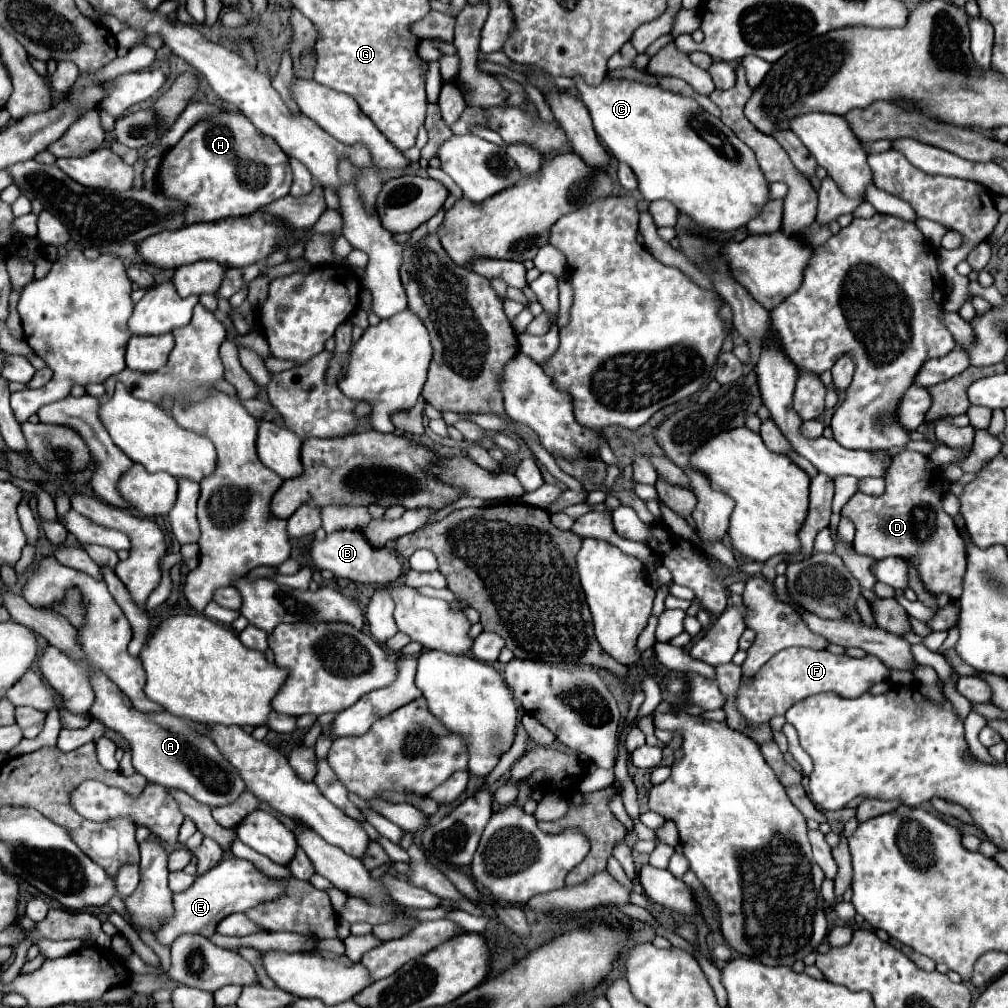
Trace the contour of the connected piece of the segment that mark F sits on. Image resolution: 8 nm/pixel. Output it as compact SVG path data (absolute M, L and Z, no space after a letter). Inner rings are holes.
M789 647L771 657L769 665L761 667L757 675L743 679L733 697L733 703L737 711L745 717L747 725L753 727L769 723L775 715L785 715L785 711L793 703L799 703L809 695L835 693L841 697L859 697L869 691L873 683L879 683L885 677L889 677L889 669L881 663L881 659L873 655L855 659L849 655L833 655L825 649L817 651L805 647Z

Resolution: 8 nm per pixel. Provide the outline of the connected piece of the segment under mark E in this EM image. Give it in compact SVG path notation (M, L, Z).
M227 855L215 869L211 869L207 875L201 875L195 879L195 883L183 891L173 895L173 917L157 931L157 941L163 945L171 945L179 935L183 933L197 933L203 937L209 937L215 933L215 927L221 919L233 913L245 913L251 907L257 907L265 901L275 901L281 895L285 895L287 879L273 879L259 871L251 861L237 859L233 855Z

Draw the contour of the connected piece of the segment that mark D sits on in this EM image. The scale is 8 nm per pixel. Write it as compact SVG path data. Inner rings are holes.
M903 451L893 457L893 465L886 475L886 491L881 497L857 491L841 509L841 515L855 525L853 549L873 559L909 559L915 565L923 587L933 597L947 593L957 601L963 593L961 577L967 563L965 543L953 525L953 519L941 507L941 495L933 493L931 481L923 481L927 475L925 457L917 451Z

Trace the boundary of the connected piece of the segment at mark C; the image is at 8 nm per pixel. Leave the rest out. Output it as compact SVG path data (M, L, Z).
M575 75L573 81L581 101L589 109L601 143L617 161L623 161L633 169L639 179L639 191L647 201L667 199L679 213L689 215L695 223L707 229L735 231L757 217L761 207L771 199L755 153L721 119L709 115L693 97L681 97L661 85L623 77L607 77L599 85L587 85L579 75Z

